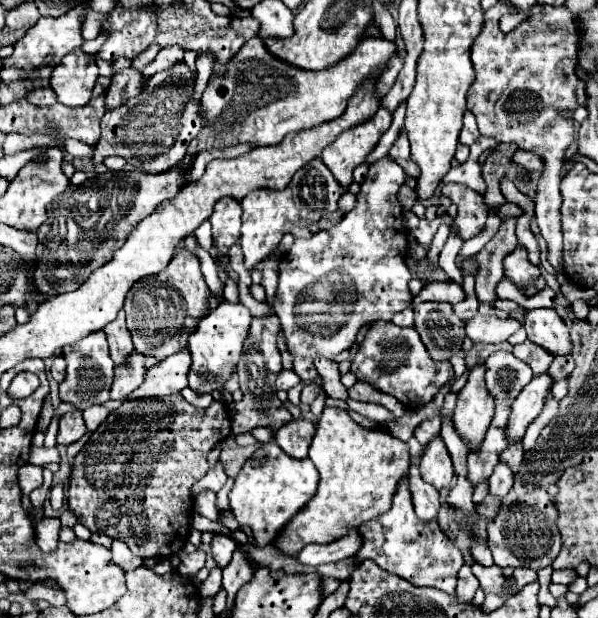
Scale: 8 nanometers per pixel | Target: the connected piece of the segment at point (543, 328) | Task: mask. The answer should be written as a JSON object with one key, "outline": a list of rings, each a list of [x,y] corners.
{"outline":[[[522,309],[522,311],[512,311],[510,315],[520,313],[524,317],[524,329],[528,333],[528,339],[544,345],[550,353],[558,355],[568,355],[572,345],[568,337],[568,327],[564,321],[558,317],[556,309]]]}

